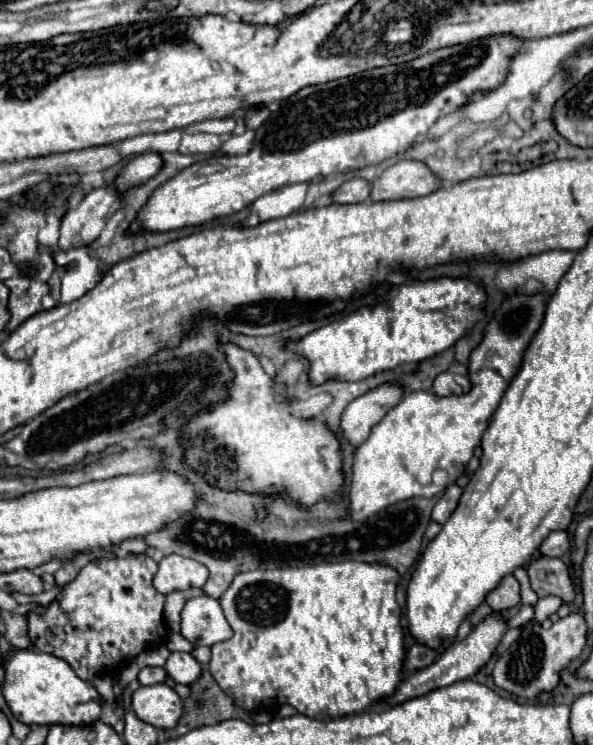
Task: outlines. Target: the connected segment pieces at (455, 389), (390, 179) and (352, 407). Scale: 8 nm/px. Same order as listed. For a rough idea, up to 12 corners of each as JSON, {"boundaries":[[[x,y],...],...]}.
{"boundaries":[[[441,373],[433,391],[439,397],[461,395],[471,389],[465,375]],[[399,161],[371,181],[371,199],[413,199],[437,189],[421,161]],[[385,383],[349,403],[343,437],[359,447],[403,397]]]}

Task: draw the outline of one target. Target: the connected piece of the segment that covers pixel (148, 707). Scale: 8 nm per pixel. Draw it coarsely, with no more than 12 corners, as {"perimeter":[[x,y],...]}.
{"perimeter":[[163,683],[141,685],[131,709],[157,729],[177,725],[181,697]]}

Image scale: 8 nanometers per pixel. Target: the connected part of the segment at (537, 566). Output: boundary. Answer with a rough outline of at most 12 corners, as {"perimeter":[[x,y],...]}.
{"perimeter":[[539,557],[527,565],[539,597],[557,595],[573,603],[569,567]]}

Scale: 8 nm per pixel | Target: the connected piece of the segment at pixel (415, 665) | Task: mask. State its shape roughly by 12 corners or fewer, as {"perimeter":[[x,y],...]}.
{"perimeter":[[413,645],[403,659],[403,671],[431,665],[443,649]]}

